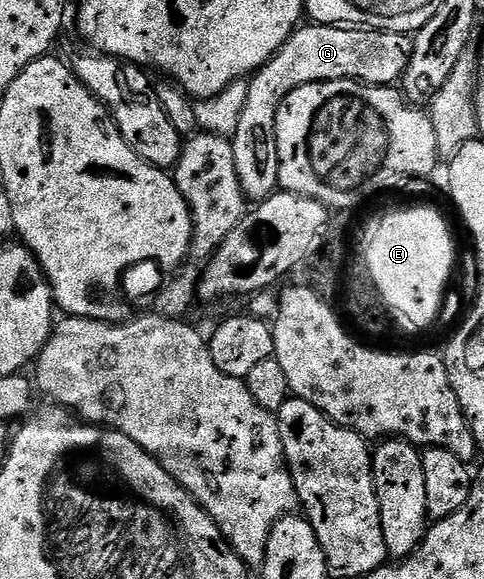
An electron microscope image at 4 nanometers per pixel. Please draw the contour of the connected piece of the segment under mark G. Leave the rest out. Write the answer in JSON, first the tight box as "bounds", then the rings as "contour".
{"bounds":[232,22,414,202],"contour":[[[313,22],[307,25],[307,28],[305,26],[295,28],[288,42],[284,42],[279,52],[248,80],[248,99],[244,101],[244,110],[240,110],[240,126],[236,126],[236,134],[232,137],[232,143],[239,184],[244,190],[247,201],[250,202],[264,201],[279,191],[280,162],[276,150],[274,123],[276,114],[282,105],[282,99],[292,94],[292,90],[305,84],[319,84],[322,80],[361,80],[364,84],[394,86],[401,81],[410,61],[414,41],[405,32],[380,32],[367,30],[361,26],[335,26]]]}

